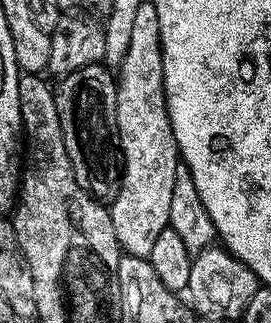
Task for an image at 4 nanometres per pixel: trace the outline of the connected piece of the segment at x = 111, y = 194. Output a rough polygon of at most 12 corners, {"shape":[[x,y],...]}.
{"shape":[[104,63],[55,84],[79,186],[111,202],[121,185],[117,82]]}

